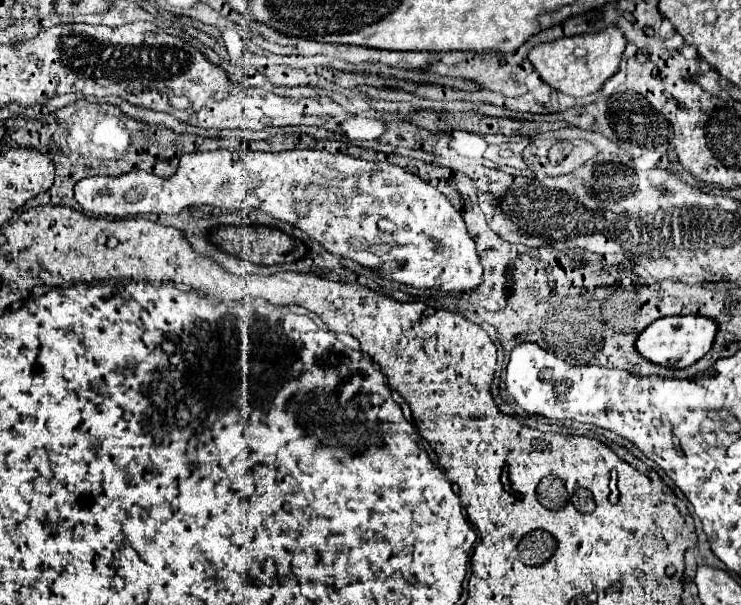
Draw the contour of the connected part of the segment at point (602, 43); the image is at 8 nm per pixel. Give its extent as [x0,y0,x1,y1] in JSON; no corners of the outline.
[528,27,626,97]

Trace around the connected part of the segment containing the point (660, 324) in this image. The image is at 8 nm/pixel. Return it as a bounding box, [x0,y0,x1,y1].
[636,315,718,367]

